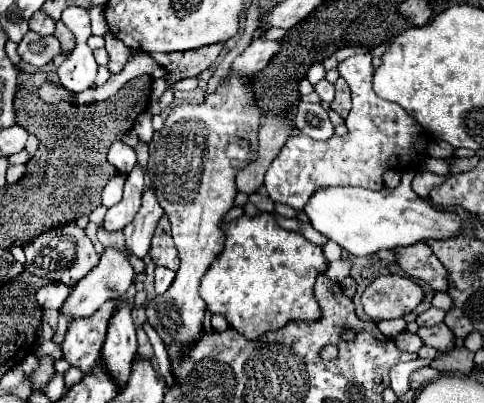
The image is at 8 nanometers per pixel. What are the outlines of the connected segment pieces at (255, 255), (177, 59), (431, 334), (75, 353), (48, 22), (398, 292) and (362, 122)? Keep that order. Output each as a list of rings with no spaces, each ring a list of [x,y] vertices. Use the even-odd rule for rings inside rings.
[[[260,213],[258,217],[242,215],[232,223],[224,223],[226,245],[220,257],[210,265],[200,281],[200,297],[212,313],[224,315],[228,325],[242,333],[246,339],[260,339],[268,331],[278,331],[290,321],[298,319],[320,319],[322,311],[314,297],[314,283],[320,273],[328,269],[328,261],[322,247],[310,243],[304,235],[296,231],[284,231],[278,227],[270,213]]]
[[[206,45],[204,49],[192,49],[188,53],[152,53],[152,59],[166,71],[166,75],[154,83],[154,99],[158,101],[172,83],[200,75],[216,61],[220,51],[222,45]]]
[[[444,323],[434,325],[434,327],[420,327],[418,337],[424,341],[424,345],[436,347],[438,351],[454,345],[454,333]]]
[[[106,301],[88,321],[72,321],[62,341],[64,359],[78,367],[84,375],[92,373],[94,363],[100,359],[100,351],[106,339],[108,321],[116,311],[114,301]]]
[[[36,11],[36,13],[32,15],[32,19],[30,19],[28,27],[30,27],[30,31],[40,33],[42,37],[46,37],[46,35],[52,35],[52,33],[54,33],[54,21],[52,21],[48,15],[44,15],[42,11]]]
[[[380,275],[362,293],[364,313],[374,319],[398,319],[410,313],[424,293],[418,283],[402,275]]]
[[[354,55],[338,63],[340,77],[346,79],[352,91],[352,111],[346,117],[346,127],[350,133],[346,137],[334,135],[326,141],[314,141],[304,135],[294,135],[286,141],[280,155],[272,161],[270,171],[266,173],[264,185],[272,201],[280,201],[284,205],[302,211],[308,195],[320,187],[328,185],[362,185],[366,189],[382,189],[382,173],[392,169],[394,163],[400,167],[402,155],[410,155],[410,165],[418,163],[418,155],[424,155],[426,145],[414,147],[414,131],[420,131],[420,125],[396,103],[380,99],[372,91],[372,57]]]

